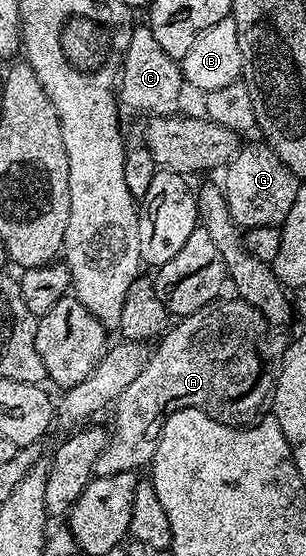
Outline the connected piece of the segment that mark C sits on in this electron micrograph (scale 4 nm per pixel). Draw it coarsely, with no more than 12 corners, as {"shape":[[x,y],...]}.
{"shape":[[136,26],[117,84],[124,108],[168,117],[185,88],[180,64]]}

